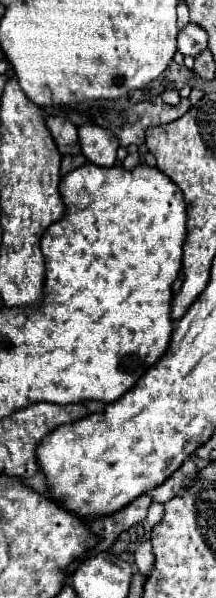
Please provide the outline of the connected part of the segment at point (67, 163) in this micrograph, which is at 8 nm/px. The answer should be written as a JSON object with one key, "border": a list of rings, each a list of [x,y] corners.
{"border":[[[78,154],[78,156],[64,156],[64,158],[62,158],[62,166],[60,166],[62,176],[68,174],[70,170],[74,170],[76,166],[80,166],[82,162],[84,162],[84,156],[82,156],[82,154]]]}

